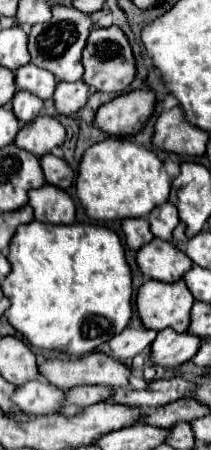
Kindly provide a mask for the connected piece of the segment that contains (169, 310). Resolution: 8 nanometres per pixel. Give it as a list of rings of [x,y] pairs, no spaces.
[[[147,280],[135,298],[137,314],[145,328],[165,330],[173,328],[175,332],[185,332],[189,328],[189,312],[193,306],[193,296],[185,288],[185,282],[163,284],[159,280]]]

